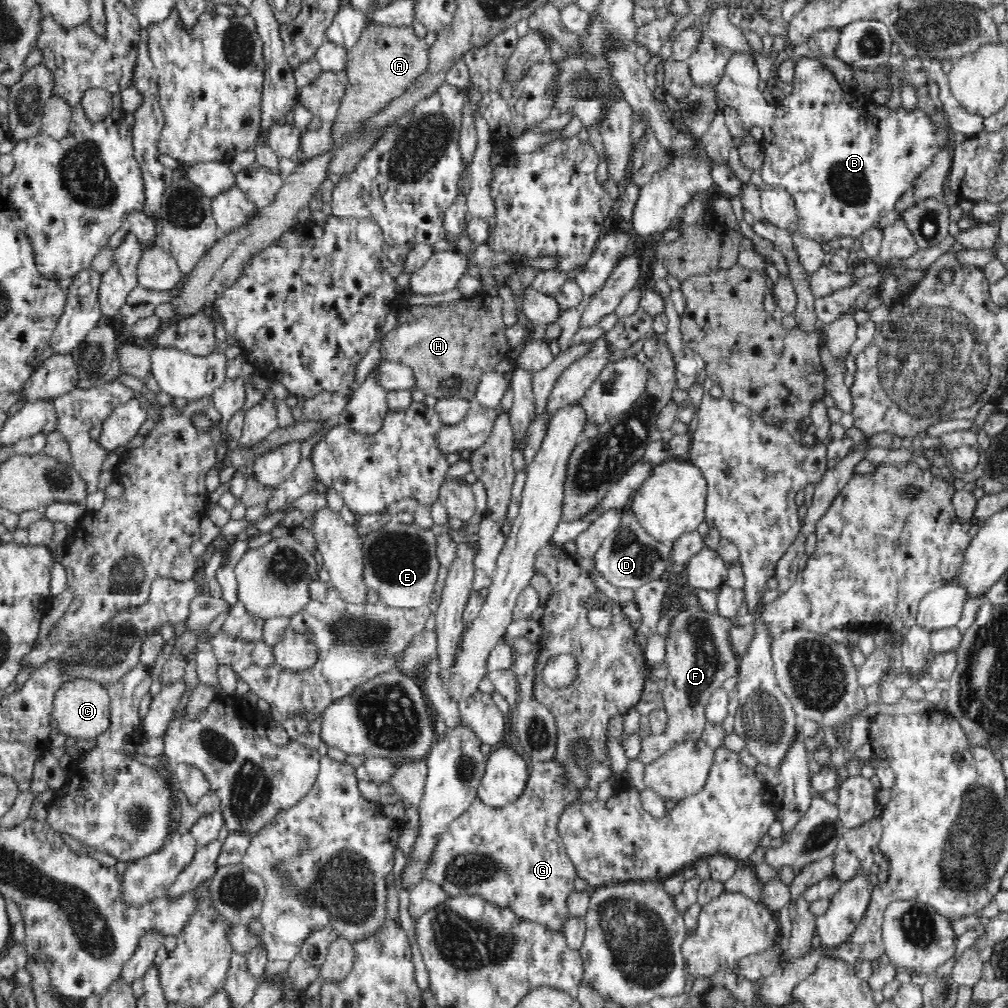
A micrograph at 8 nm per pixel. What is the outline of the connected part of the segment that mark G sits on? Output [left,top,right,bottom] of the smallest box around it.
[424,758,582,931]

